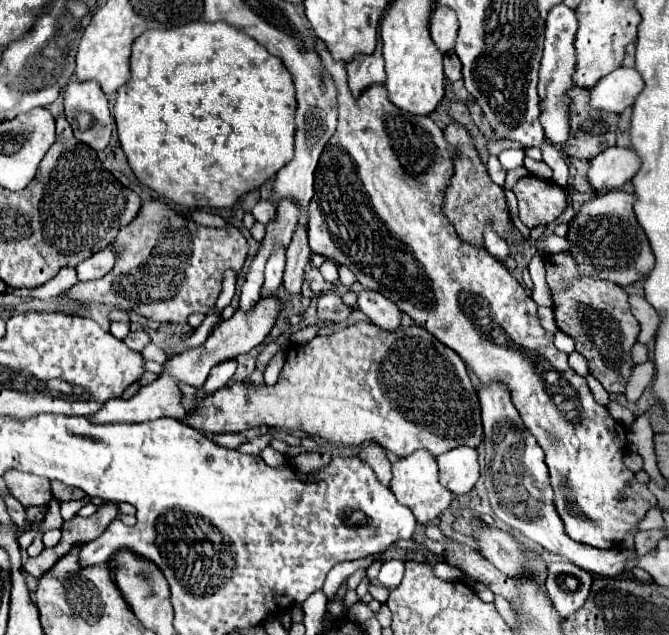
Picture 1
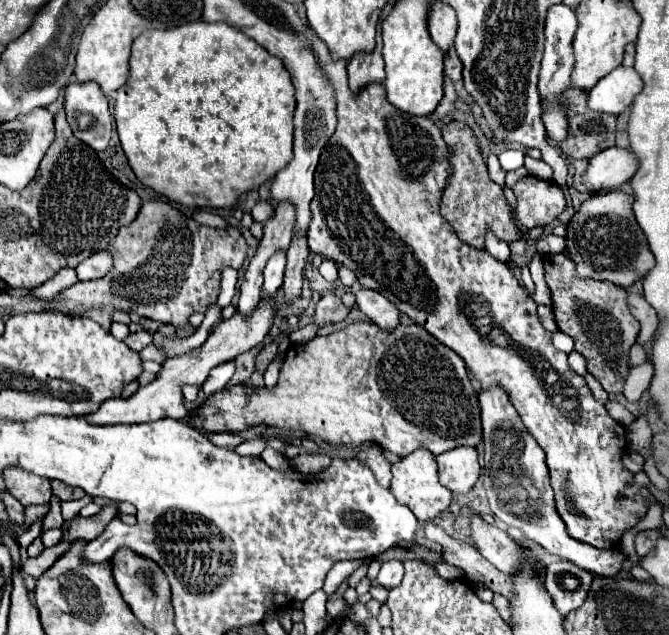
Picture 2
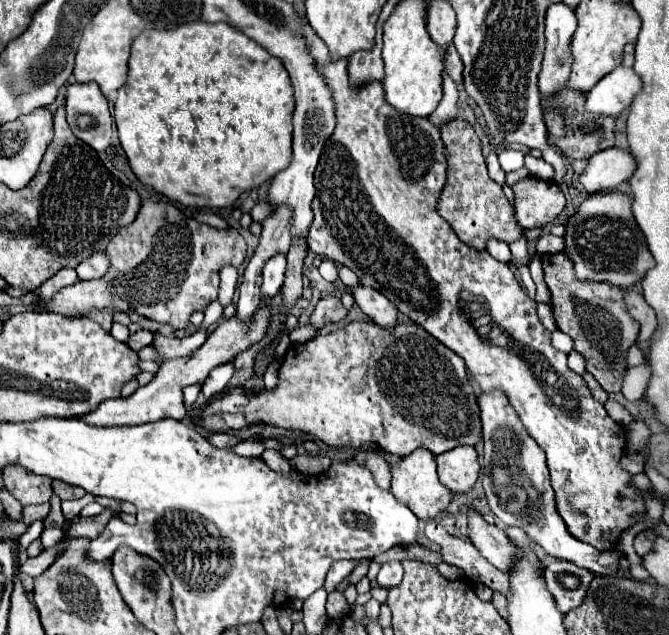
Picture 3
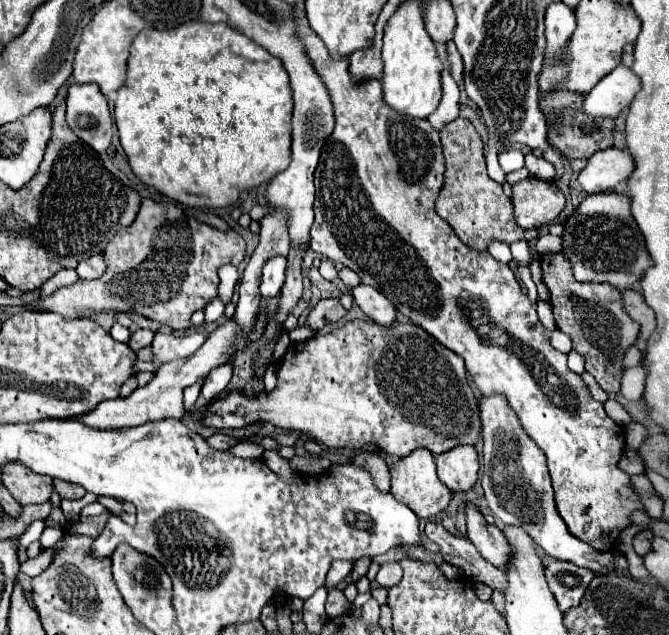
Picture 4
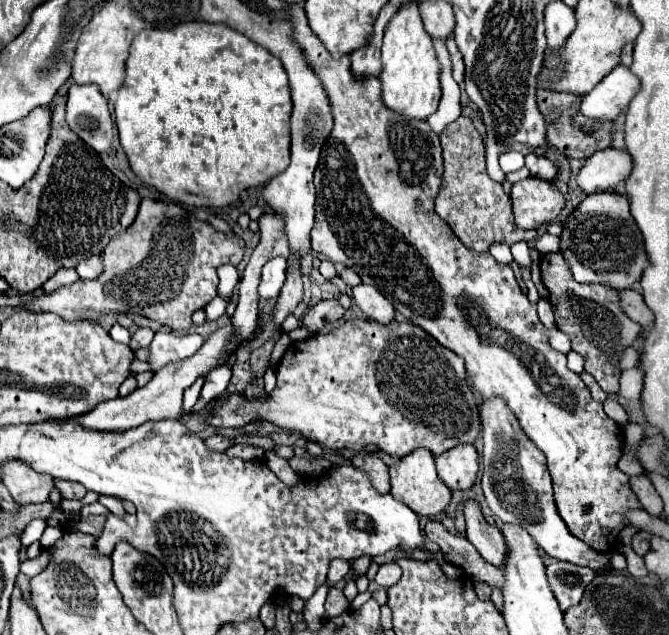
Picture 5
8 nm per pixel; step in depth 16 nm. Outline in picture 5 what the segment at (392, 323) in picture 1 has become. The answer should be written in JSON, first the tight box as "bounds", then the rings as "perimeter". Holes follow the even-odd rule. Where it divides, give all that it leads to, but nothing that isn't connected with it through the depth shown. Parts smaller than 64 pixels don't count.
{"bounds":[352,284,394,324],"perimeter":[[[360,284],[352,288],[352,298],[358,304],[358,308],[370,316],[372,320],[380,322],[380,324],[388,324],[394,320],[394,308],[392,304],[372,286],[368,284]]]}

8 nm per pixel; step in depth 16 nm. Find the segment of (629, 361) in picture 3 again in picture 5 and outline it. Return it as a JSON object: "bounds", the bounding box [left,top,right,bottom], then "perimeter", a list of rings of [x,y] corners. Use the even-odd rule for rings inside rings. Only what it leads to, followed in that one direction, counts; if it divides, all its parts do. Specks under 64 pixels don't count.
{"bounds":[620,346,640,370],"perimeter":[[[634,346],[626,348],[626,350],[624,350],[624,356],[620,358],[620,370],[628,370],[628,368],[636,366],[636,364],[638,364],[638,354],[640,354],[640,352],[638,352]]]}

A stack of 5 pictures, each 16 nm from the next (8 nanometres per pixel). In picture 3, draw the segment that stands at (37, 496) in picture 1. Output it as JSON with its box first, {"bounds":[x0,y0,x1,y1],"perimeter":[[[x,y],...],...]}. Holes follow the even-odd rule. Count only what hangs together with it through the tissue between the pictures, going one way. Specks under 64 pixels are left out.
{"bounds":[2,464,52,504],"perimeter":[[[8,464],[2,472],[4,486],[8,492],[22,504],[44,504],[50,500],[52,494],[52,480],[48,476],[36,476],[26,468],[16,468],[16,464]]]}

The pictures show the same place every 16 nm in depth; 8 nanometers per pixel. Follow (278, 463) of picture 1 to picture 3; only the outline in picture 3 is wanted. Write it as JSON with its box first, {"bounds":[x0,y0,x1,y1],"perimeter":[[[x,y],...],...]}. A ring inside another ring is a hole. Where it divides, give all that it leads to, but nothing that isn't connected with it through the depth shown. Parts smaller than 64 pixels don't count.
{"bounds":[262,450,292,476],"perimeter":[[[264,450],[262,460],[264,460],[264,462],[266,462],[274,472],[280,472],[282,476],[290,476],[290,472],[292,472],[288,460],[282,458],[278,450]]]}

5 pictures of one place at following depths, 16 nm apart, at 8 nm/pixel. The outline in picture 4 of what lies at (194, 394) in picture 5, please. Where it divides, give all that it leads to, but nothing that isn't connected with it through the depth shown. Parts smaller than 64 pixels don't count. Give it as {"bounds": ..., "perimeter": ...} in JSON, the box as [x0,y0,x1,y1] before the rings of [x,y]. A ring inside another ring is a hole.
{"bounds":[184,380,202,412],"perimeter":[[[198,380],[196,384],[192,384],[192,386],[188,386],[188,388],[184,390],[184,410],[186,410],[186,412],[190,412],[190,408],[192,408],[194,402],[198,400],[200,388],[202,388],[202,380]]]}

